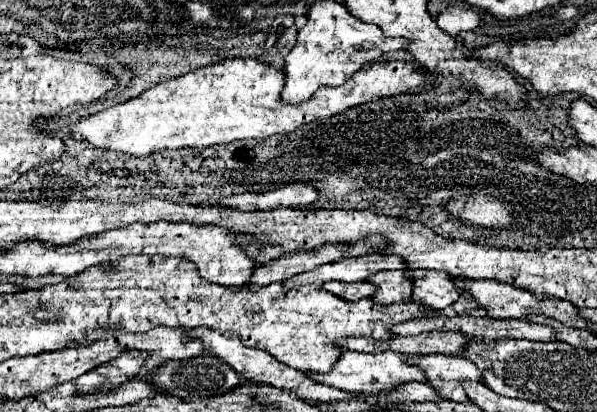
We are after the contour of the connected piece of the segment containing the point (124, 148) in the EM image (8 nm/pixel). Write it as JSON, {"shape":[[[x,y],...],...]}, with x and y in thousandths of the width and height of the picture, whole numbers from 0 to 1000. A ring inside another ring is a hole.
{"shape":[[[380,141],[363,155],[330,165],[327,175],[270,194],[229,238],[216,238],[152,282],[139,282],[132,296],[116,306],[116,325],[146,340],[159,359],[193,364],[216,379],[250,379],[280,359],[343,359],[407,335],[481,325],[504,301],[561,282],[588,257],[642,233],[702,223],[712,204],[705,170],[695,170],[682,150],[658,146],[605,165],[571,209],[534,214],[504,252],[477,252],[467,238],[474,189],[471,170],[461,170],[430,141]]]}

